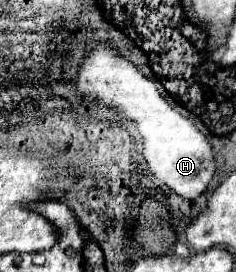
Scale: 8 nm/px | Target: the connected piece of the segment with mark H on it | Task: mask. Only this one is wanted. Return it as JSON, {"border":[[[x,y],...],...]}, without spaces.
{"border":[[[102,44],[90,48],[90,54],[82,62],[76,76],[76,84],[82,94],[96,98],[102,104],[116,106],[130,120],[136,122],[144,138],[144,158],[150,170],[164,184],[168,184],[176,194],[186,200],[196,200],[204,194],[216,170],[212,144],[188,118],[172,110],[172,106],[158,94],[156,82],[144,78],[136,66],[132,66],[116,50]]]}

